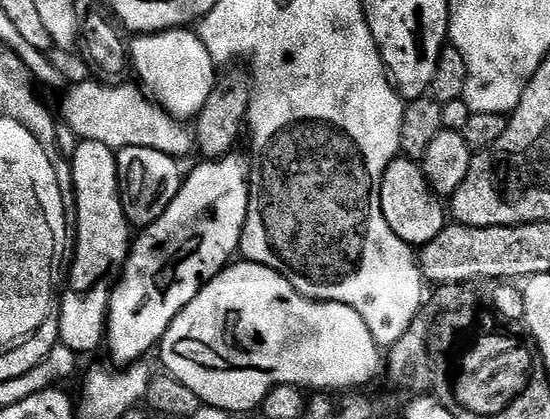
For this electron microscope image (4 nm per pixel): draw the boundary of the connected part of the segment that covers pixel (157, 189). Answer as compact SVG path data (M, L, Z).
M126 147L116 153L116 166L120 180L120 202L129 226L147 227L162 216L166 207L178 195L182 184L181 162L175 157L142 147Z

